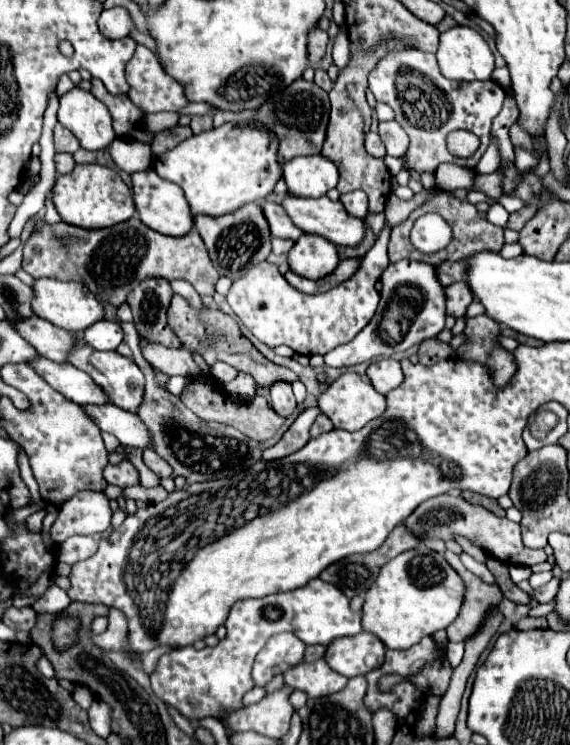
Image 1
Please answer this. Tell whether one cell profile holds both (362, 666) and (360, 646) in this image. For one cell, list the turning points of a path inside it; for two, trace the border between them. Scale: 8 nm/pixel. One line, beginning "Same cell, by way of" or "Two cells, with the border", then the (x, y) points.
Same cell, by way of (361, 665)

